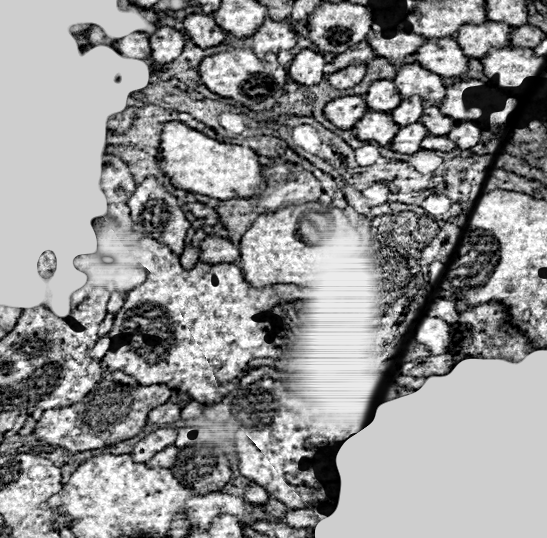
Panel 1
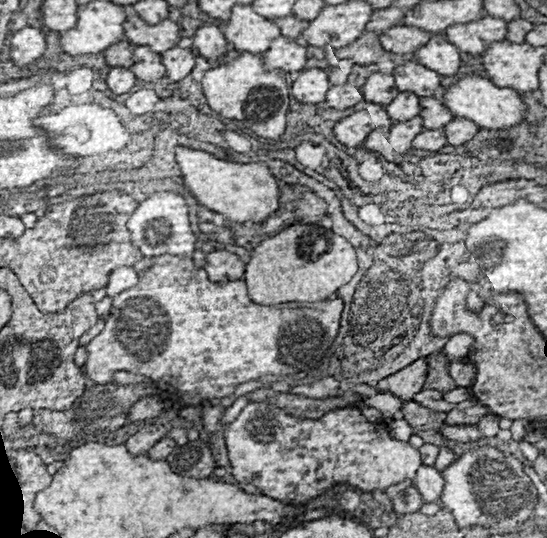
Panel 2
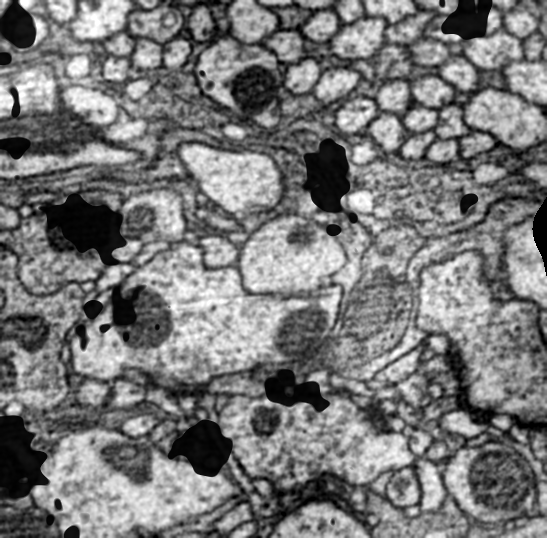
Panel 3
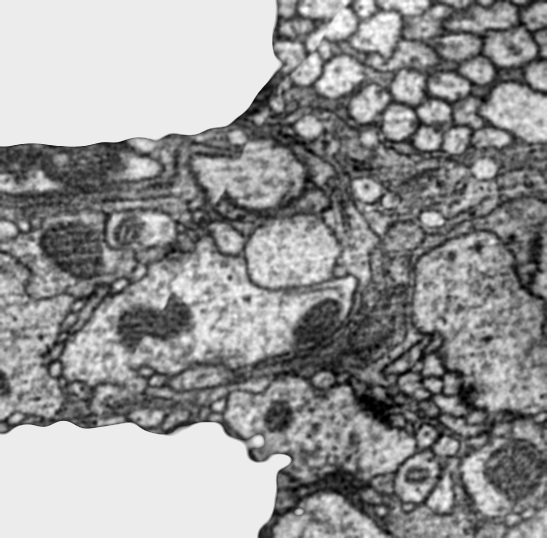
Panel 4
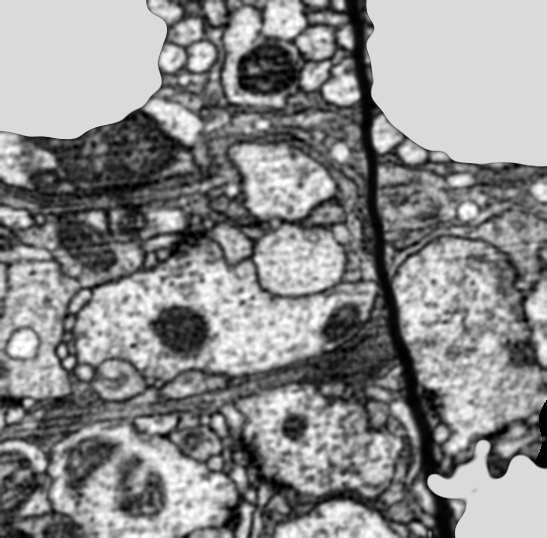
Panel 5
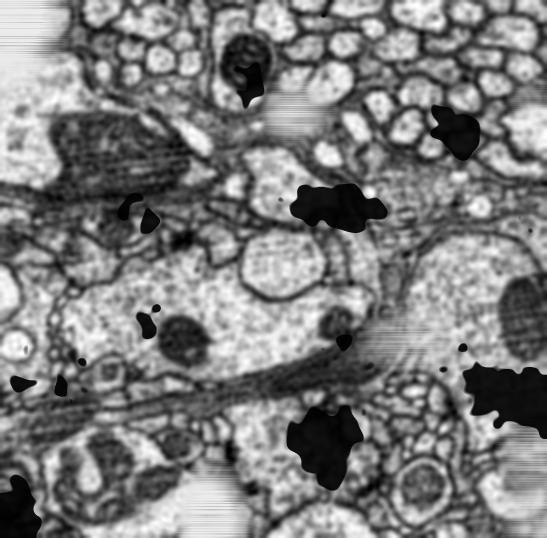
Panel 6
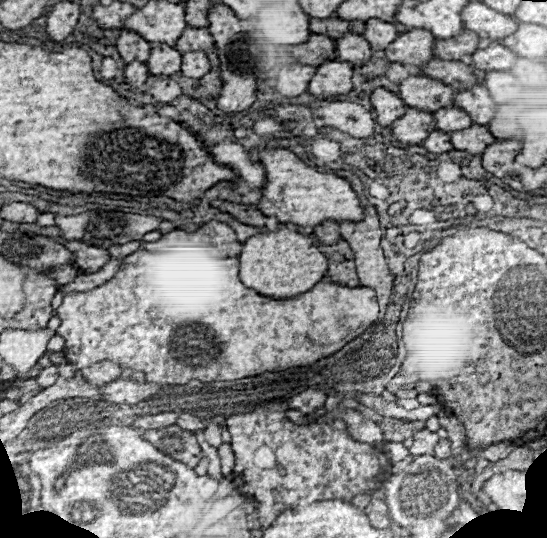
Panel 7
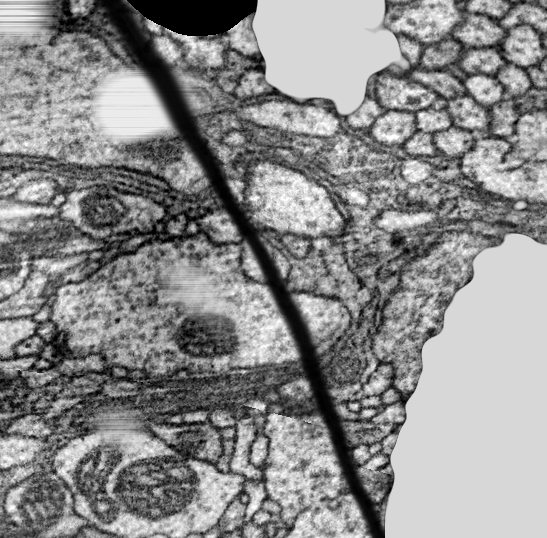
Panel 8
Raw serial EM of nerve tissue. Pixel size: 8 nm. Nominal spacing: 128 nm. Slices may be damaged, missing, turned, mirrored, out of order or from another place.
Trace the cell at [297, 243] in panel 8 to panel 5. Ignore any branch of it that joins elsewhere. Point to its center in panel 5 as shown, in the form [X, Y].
[329, 213]

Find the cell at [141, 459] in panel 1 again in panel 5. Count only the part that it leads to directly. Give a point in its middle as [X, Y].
[153, 425]

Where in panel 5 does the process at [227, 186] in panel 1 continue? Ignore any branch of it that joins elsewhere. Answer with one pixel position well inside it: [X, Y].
[280, 182]

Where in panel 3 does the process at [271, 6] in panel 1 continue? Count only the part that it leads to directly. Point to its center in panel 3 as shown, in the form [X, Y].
[290, 19]

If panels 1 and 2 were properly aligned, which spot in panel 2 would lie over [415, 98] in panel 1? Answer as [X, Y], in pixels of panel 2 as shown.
[403, 92]

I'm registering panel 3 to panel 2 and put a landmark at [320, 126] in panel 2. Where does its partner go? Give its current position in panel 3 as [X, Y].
[313, 115]

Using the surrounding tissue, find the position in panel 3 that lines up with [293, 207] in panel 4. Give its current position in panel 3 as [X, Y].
[287, 216]

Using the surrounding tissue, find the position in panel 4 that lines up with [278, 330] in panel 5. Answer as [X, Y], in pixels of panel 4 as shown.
[268, 324]

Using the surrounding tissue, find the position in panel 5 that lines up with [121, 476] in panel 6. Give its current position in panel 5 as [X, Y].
[130, 474]

